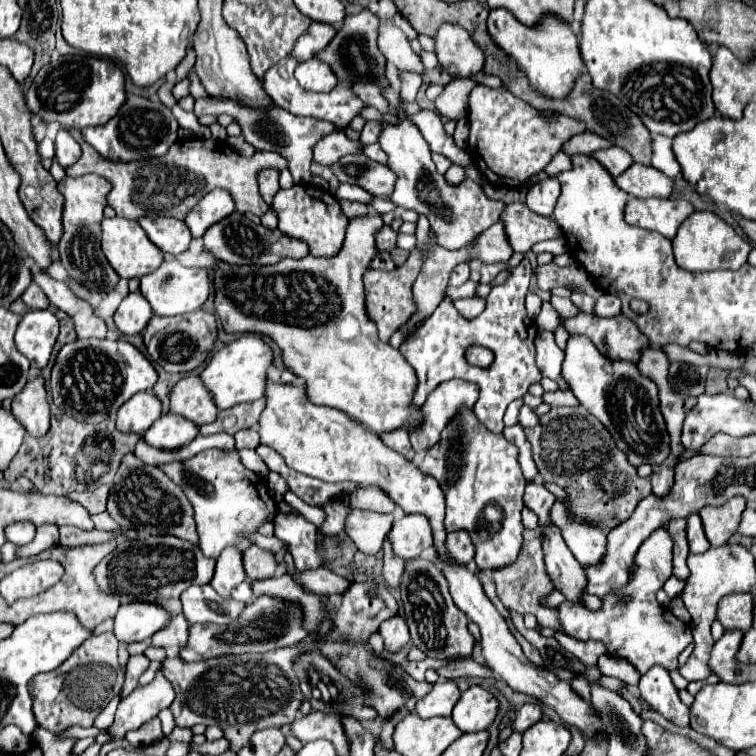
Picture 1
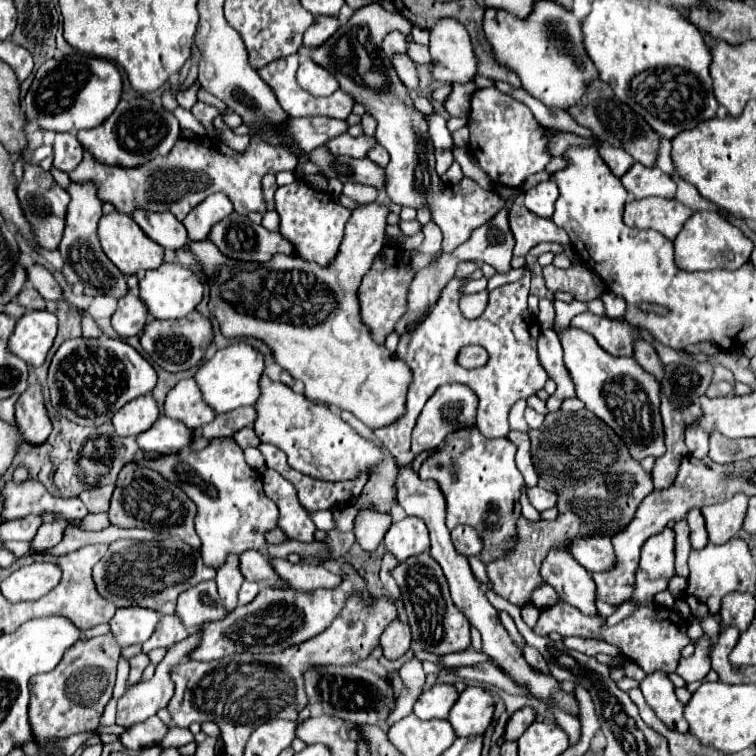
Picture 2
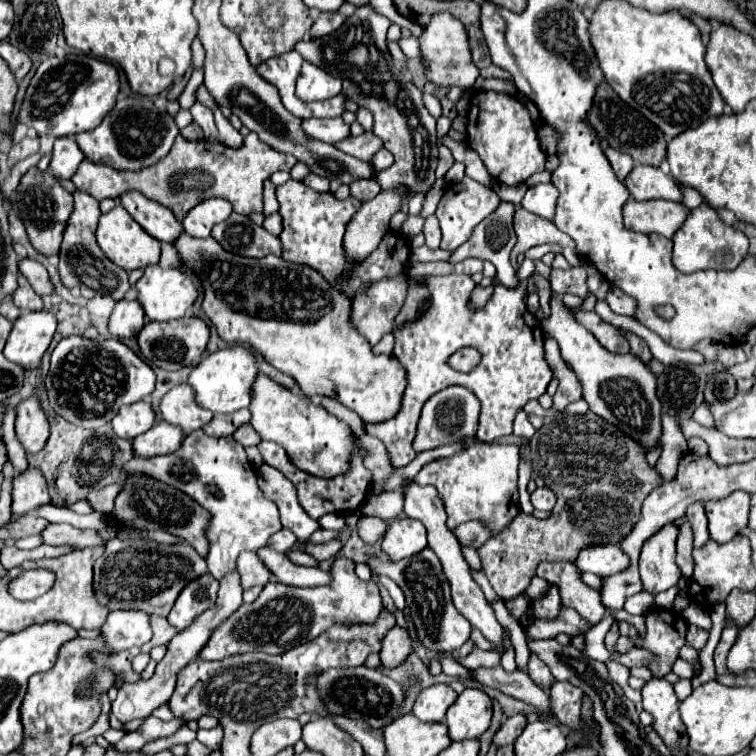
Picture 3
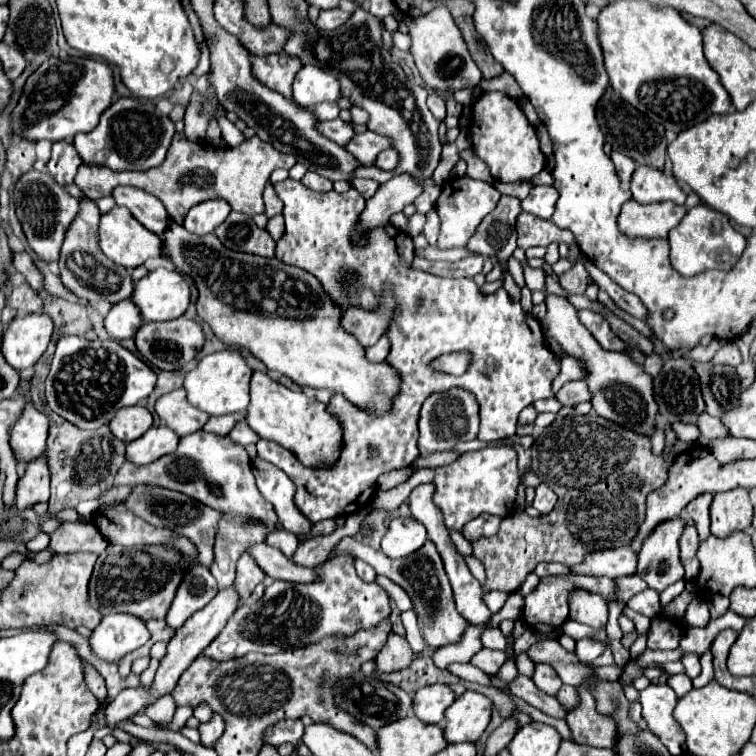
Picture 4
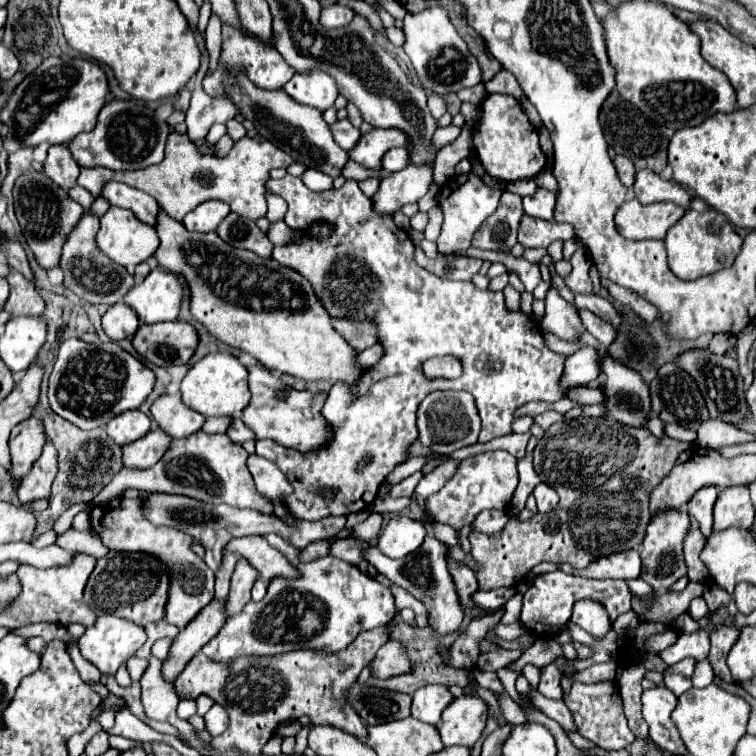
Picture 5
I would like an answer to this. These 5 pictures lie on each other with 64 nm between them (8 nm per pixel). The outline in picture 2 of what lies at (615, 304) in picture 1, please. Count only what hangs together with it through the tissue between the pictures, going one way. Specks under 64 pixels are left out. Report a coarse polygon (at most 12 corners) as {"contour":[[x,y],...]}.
{"contour":[[604,292],[602,300],[608,318],[626,314],[626,300],[614,292]]}

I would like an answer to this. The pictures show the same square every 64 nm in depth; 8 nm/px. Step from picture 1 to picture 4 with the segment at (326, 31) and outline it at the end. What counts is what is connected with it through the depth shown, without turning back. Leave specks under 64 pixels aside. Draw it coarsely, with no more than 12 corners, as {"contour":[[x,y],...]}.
{"contour":[[342,8],[320,10],[316,26],[334,30],[348,22],[350,14]]}

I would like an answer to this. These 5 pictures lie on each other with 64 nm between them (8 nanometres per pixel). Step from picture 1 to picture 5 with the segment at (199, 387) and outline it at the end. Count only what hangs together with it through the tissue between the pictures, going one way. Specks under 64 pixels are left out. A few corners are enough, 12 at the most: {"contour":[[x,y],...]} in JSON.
{"contour":[[180,394],[150,406],[158,428],[172,438],[198,432],[204,416],[188,410]]}

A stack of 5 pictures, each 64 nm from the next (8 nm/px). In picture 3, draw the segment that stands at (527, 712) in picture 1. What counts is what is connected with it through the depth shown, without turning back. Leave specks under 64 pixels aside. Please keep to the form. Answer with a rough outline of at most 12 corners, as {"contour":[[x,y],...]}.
{"contour":[[524,714],[510,716],[494,734],[496,748],[512,744],[526,726]]}

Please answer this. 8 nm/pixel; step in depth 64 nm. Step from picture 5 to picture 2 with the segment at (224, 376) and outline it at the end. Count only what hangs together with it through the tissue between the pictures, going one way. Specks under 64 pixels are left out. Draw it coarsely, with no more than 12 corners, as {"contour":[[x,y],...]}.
{"contour":[[234,342],[194,380],[214,412],[252,406],[264,360]]}

